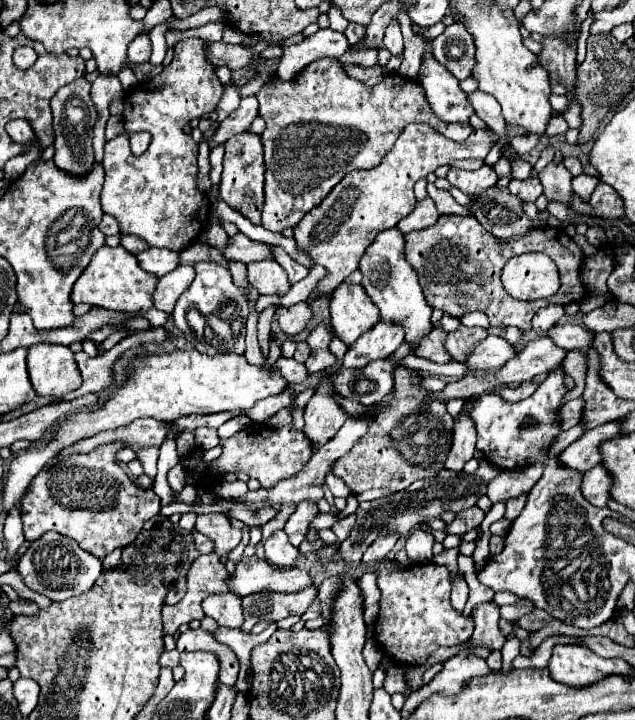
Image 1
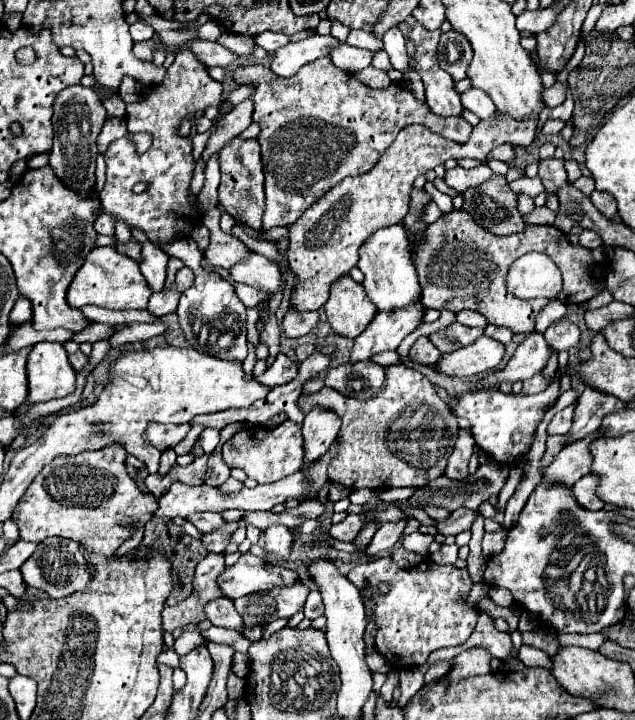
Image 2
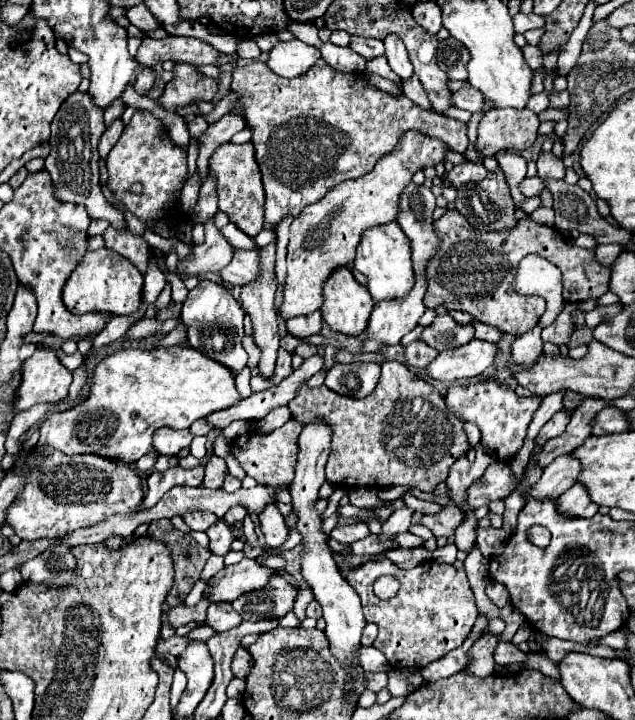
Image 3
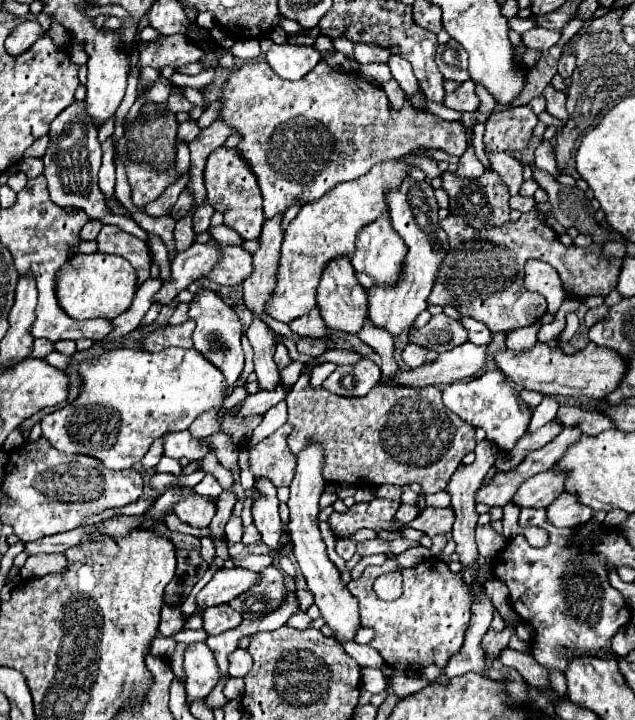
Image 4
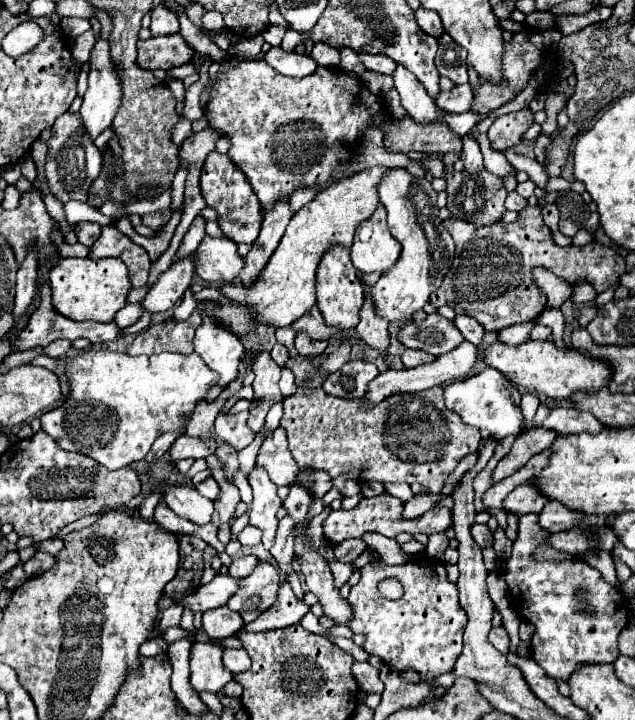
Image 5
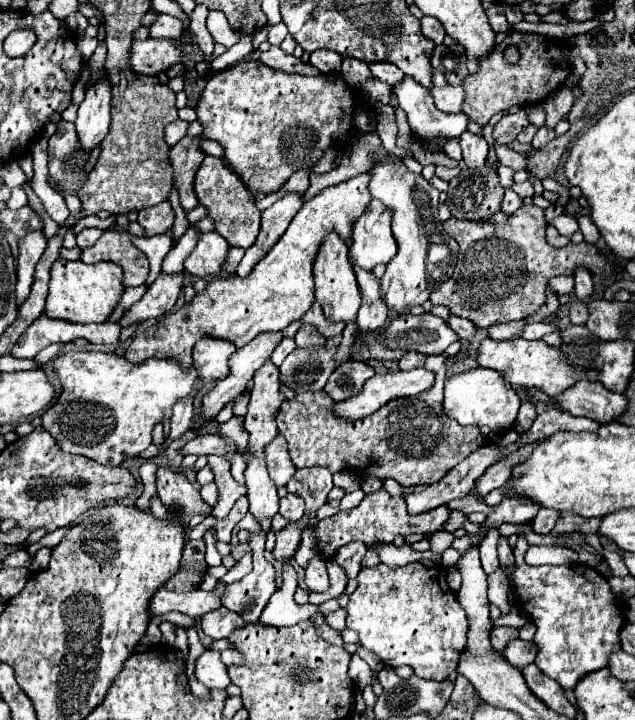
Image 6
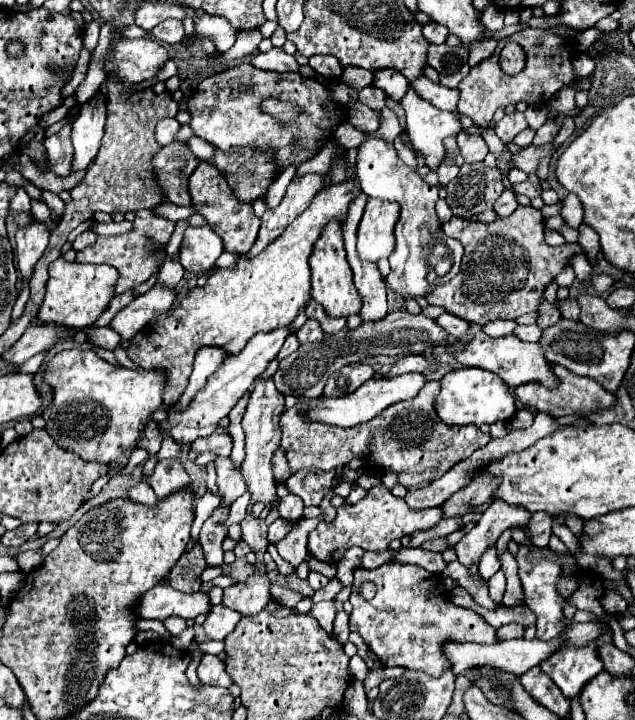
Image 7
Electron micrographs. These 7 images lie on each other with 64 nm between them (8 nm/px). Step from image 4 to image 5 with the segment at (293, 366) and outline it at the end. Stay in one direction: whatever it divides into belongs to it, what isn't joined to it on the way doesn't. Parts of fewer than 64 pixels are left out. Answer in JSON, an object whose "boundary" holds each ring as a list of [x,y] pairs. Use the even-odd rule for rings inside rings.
{"boundary":[[[285,367],[282,368],[282,376],[279,380],[279,387],[284,397],[293,395],[297,389],[294,375]]]}

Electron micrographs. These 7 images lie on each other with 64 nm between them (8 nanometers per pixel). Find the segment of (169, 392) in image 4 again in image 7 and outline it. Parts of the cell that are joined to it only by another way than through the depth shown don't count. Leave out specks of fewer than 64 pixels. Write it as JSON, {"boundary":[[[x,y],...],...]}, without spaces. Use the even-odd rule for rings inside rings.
{"boundary":[[[72,348],[58,352],[44,366],[42,380],[50,384],[54,398],[44,408],[46,432],[64,448],[84,460],[108,464],[120,458],[128,448],[138,446],[144,422],[162,406],[164,374],[158,370],[130,370],[110,366],[90,348]]]}

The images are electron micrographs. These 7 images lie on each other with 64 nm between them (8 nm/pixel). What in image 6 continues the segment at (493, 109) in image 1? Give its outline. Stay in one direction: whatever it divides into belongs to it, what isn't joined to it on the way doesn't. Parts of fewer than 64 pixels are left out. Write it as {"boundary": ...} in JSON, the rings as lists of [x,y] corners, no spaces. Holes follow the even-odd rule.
{"boundary":[[[444,86],[444,88],[430,88],[430,96],[438,110],[442,112],[460,112],[460,106],[464,102],[464,88],[462,86]]]}

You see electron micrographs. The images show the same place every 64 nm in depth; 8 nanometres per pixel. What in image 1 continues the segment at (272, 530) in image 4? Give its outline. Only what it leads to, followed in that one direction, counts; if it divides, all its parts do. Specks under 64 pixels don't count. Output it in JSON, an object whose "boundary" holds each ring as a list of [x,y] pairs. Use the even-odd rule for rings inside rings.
{"boundary":[[[276,530],[266,542],[264,542],[264,550],[266,550],[266,560],[272,562],[274,566],[292,566],[296,556],[298,556],[298,548],[294,548],[286,536],[284,530]]]}

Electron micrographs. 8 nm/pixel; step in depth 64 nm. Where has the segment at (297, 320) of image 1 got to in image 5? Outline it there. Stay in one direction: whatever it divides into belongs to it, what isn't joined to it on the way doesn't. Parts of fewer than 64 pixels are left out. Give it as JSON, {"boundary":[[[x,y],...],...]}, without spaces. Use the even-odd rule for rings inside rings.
{"boundary":[[[312,306],[312,310],[308,310],[308,314],[304,314],[300,320],[296,320],[292,326],[296,332],[306,332],[308,336],[312,336],[316,340],[328,340],[340,332],[338,326],[328,326],[324,322],[318,306]]]}

